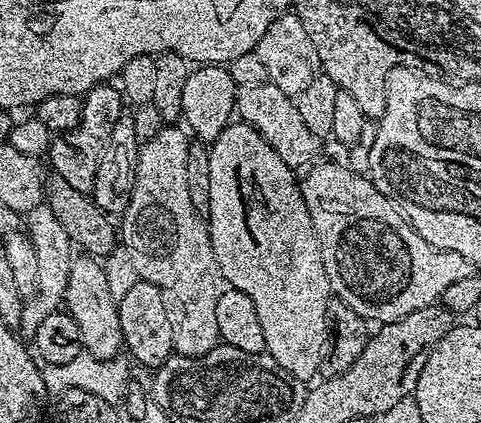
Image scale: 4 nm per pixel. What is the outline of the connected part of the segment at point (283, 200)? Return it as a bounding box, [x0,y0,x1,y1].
[206,119,333,379]

